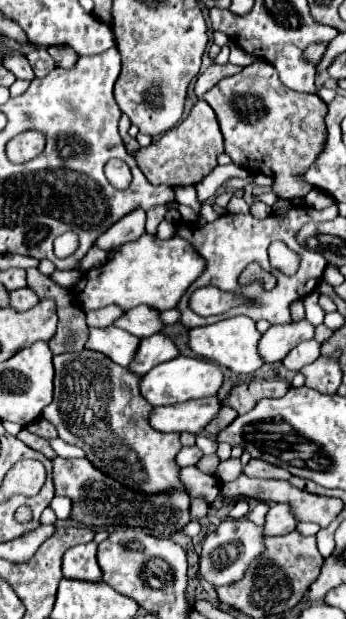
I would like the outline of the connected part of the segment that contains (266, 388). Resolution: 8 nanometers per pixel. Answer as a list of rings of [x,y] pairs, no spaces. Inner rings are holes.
[[[282,379],[252,380],[236,386],[230,392],[230,398],[224,400],[226,406],[234,408],[238,414],[246,414],[254,408],[254,402],[262,398],[280,398],[290,388],[290,384]]]

